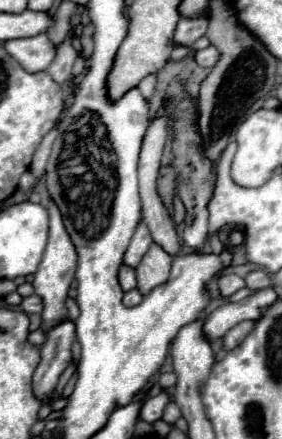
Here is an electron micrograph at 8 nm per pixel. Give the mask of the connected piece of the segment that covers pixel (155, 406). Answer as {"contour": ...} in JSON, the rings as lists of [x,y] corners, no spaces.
{"contour":[[[161,391],[157,397],[151,397],[141,409],[141,419],[145,419],[147,423],[153,423],[153,421],[161,419],[163,409],[165,409],[167,403],[169,403],[169,397],[167,397],[165,391]]]}

